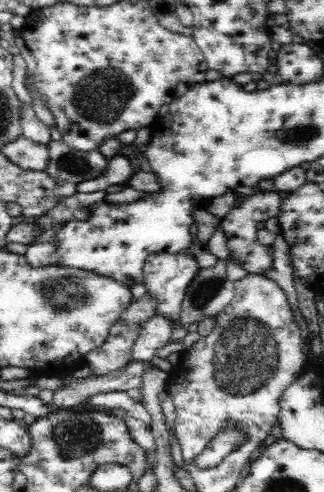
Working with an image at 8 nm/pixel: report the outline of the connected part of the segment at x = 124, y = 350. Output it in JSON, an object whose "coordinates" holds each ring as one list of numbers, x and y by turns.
{"coordinates":[[145,294,138,302,131,303,119,320,111,327,110,334,99,348,85,356,85,363,94,370,93,376,117,371,131,363,132,343,139,333,139,324,154,316,154,299]]}

